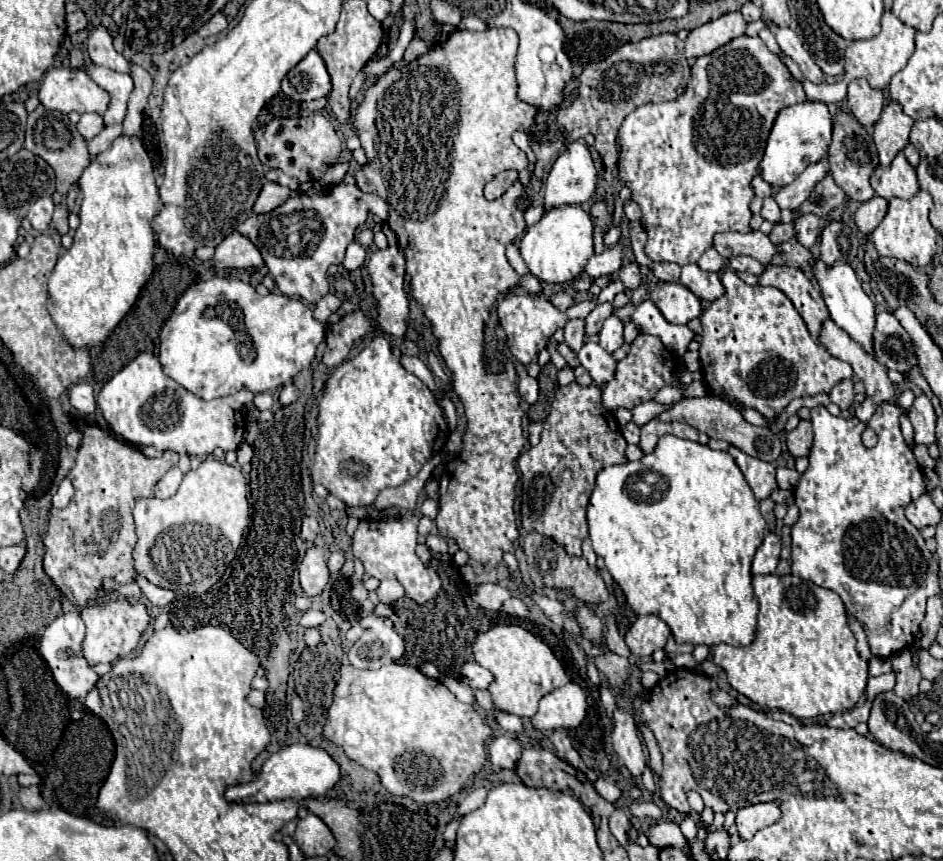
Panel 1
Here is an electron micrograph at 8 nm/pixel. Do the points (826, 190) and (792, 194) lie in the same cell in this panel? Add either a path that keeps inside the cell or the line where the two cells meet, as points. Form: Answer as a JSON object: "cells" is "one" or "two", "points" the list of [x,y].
{"cells":"two","points":[[794,212],[809,198],[811,191],[817,186],[817,183],[831,174]]}

